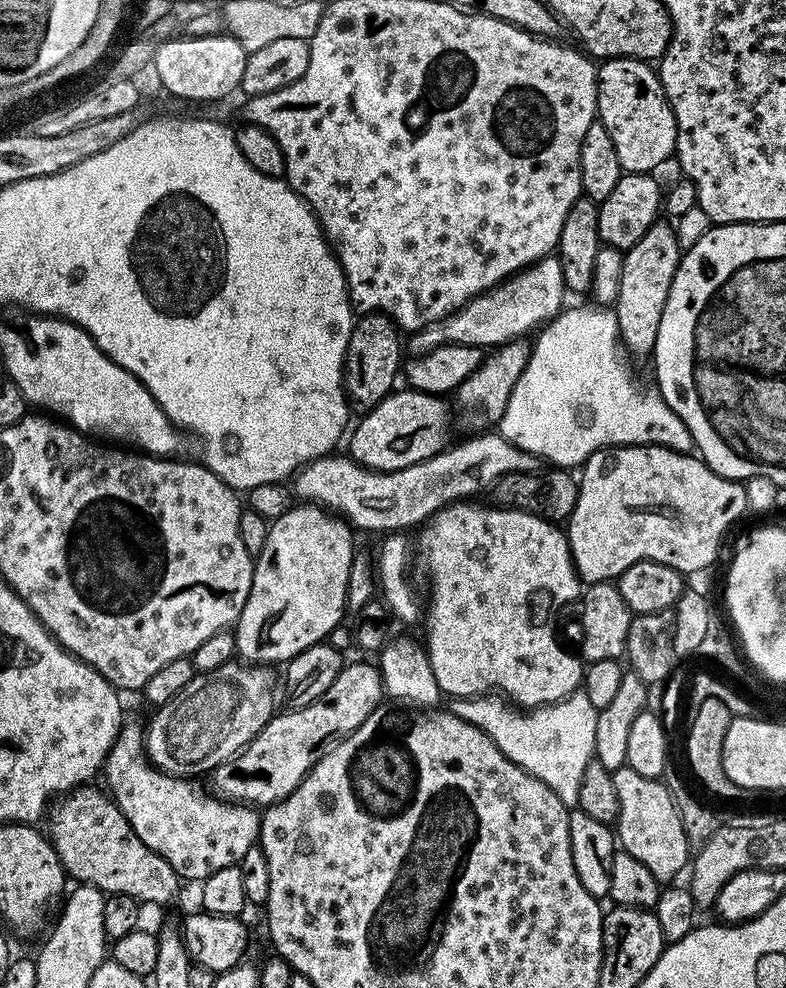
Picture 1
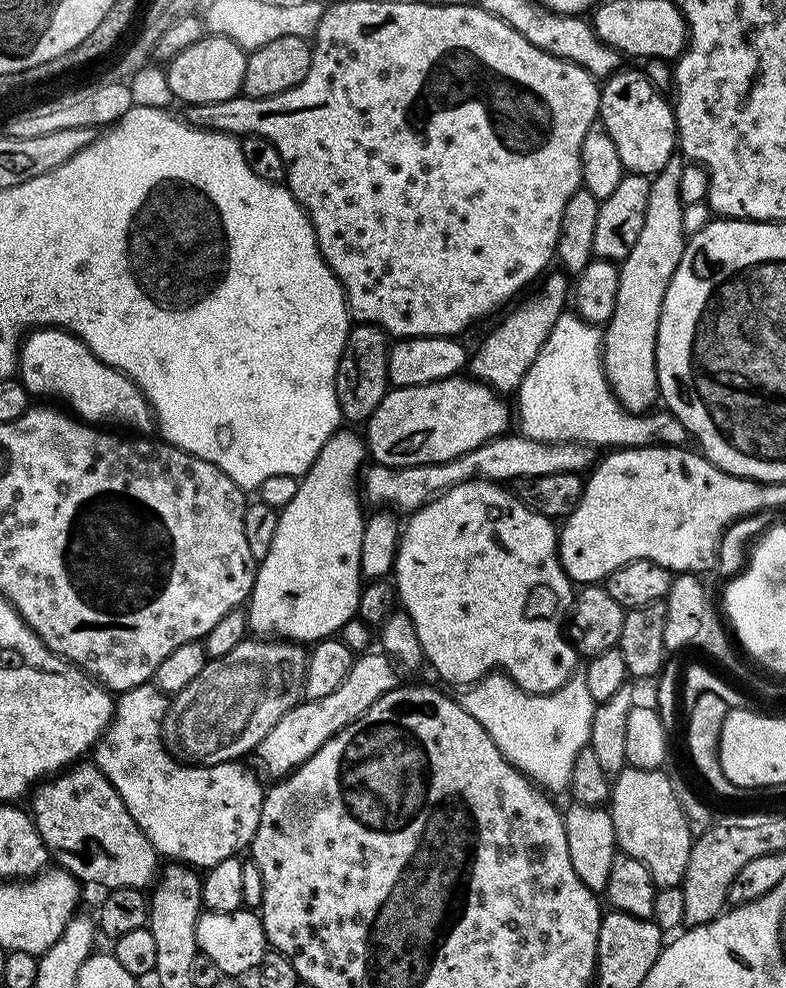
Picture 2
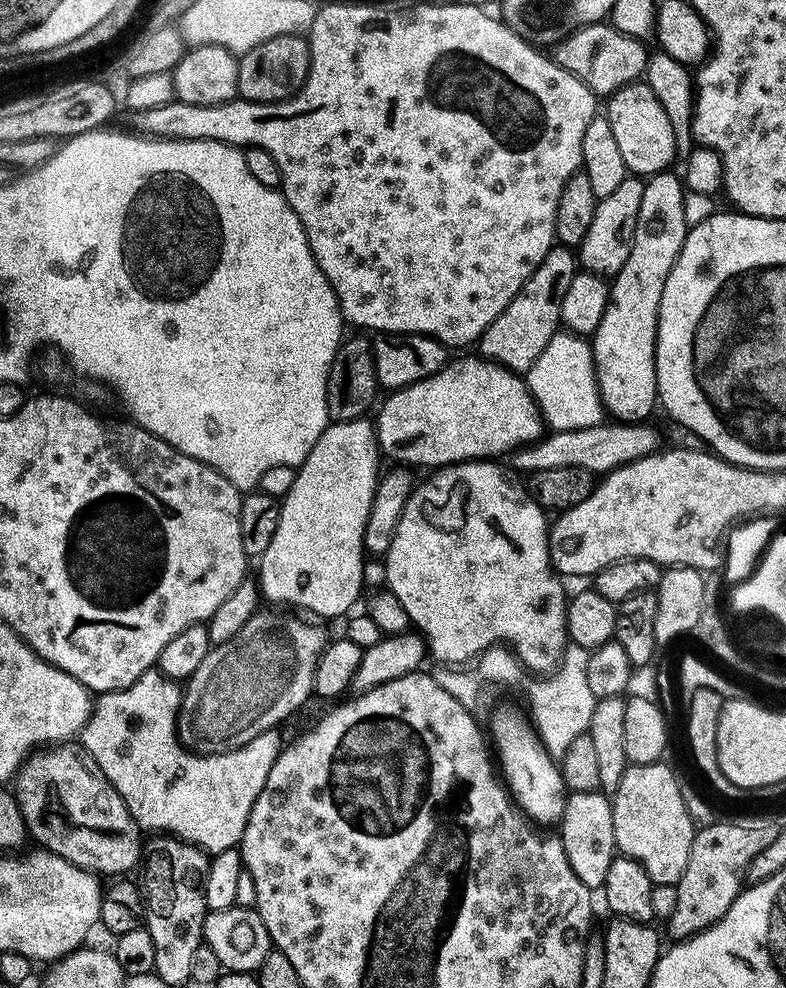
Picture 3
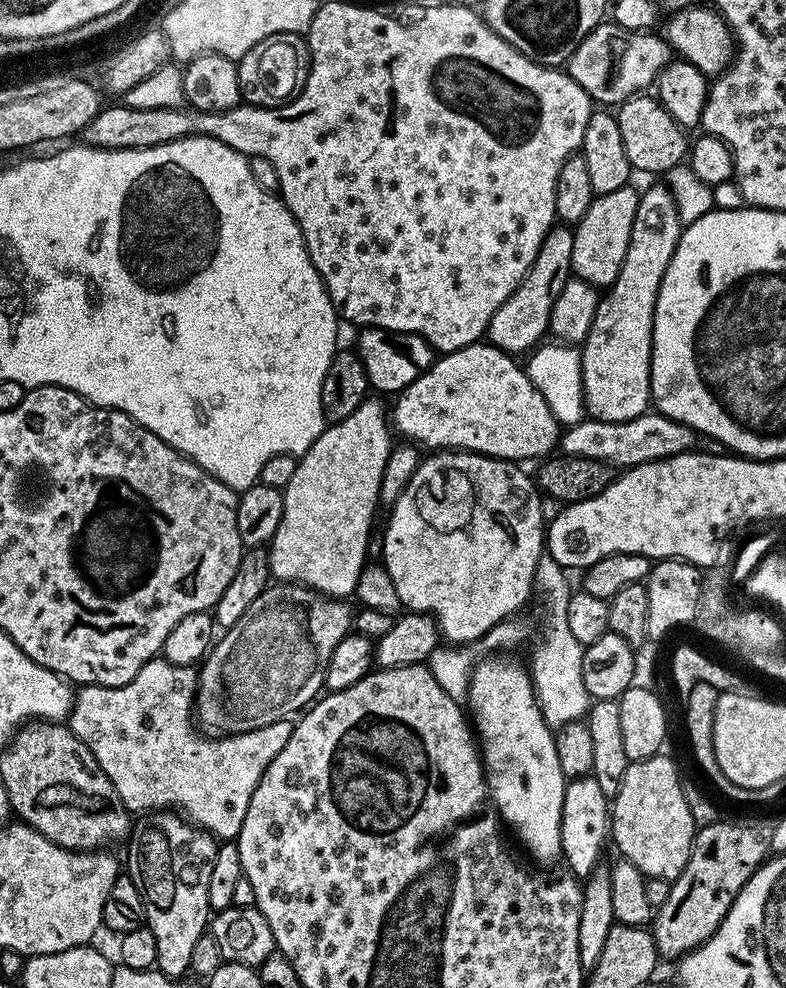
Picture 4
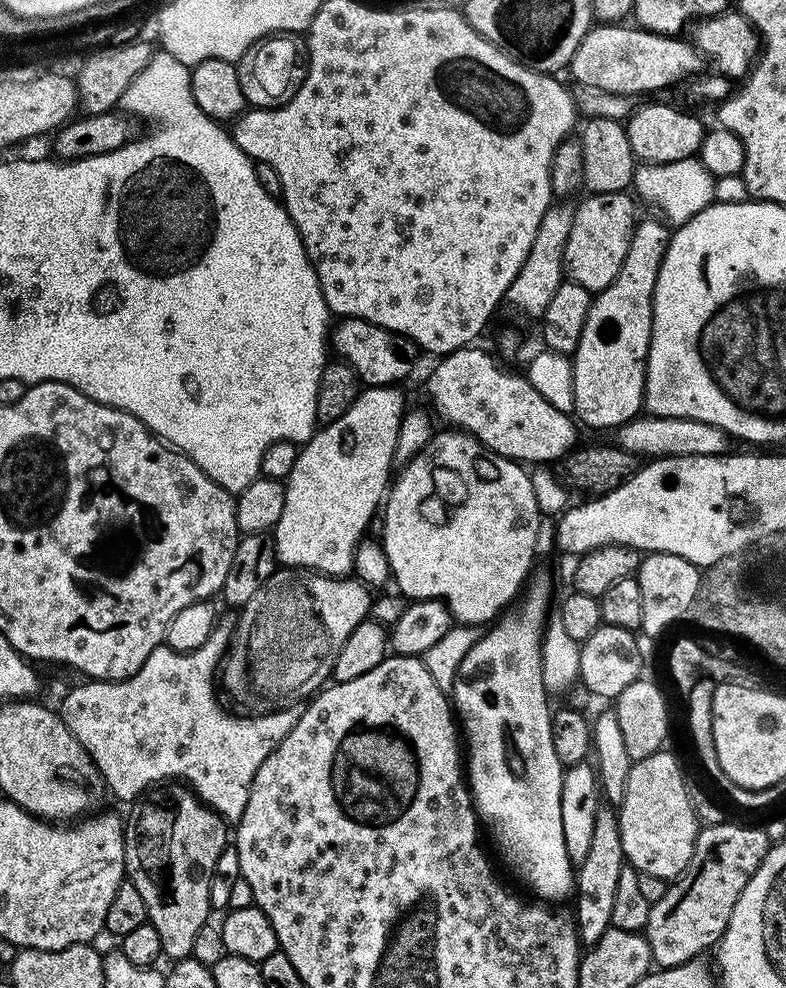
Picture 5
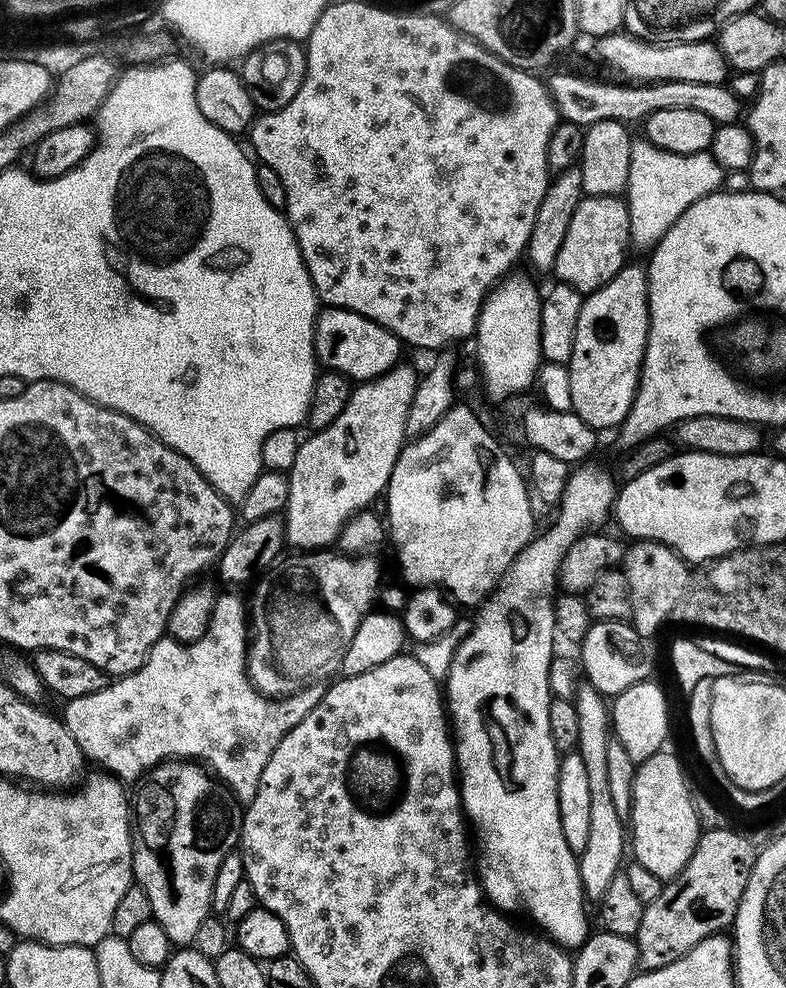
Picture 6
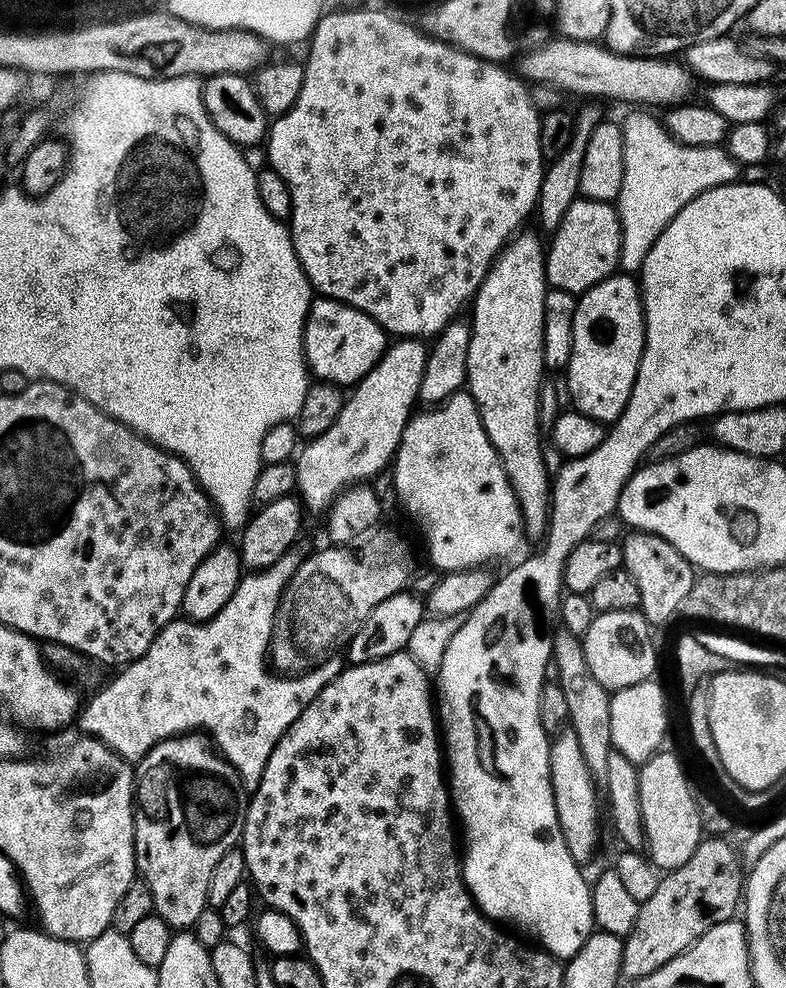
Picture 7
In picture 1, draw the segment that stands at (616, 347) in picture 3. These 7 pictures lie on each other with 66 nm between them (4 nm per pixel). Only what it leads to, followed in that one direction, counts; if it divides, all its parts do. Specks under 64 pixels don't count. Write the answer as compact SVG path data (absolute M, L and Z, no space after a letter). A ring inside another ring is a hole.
M663 222L652 224L644 237L633 248L624 252L622 290L618 290L614 311L618 318L623 347L631 355L632 352L636 356L644 356L647 352L648 355L655 353L662 310L666 306L666 298L670 294L670 286L674 282L681 255L682 249L675 227L671 223Z

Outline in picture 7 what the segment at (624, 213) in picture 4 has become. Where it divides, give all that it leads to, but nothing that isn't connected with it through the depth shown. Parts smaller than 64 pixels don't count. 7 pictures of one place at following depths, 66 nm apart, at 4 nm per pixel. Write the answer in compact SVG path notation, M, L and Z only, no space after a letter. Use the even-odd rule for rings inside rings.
M578 198L551 233L544 269L551 287L573 294L585 292L617 271L620 262L620 213L612 202Z

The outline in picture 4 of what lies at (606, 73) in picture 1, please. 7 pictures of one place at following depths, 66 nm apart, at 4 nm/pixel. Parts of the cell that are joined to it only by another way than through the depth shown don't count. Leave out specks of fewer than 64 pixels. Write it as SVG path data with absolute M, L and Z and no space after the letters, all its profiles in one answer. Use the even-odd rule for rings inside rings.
M634 95L619 105L614 115L618 122L618 131L622 134L622 146L626 146L626 158L637 173L666 174L685 159L690 147L689 137L685 130L676 124L655 95Z

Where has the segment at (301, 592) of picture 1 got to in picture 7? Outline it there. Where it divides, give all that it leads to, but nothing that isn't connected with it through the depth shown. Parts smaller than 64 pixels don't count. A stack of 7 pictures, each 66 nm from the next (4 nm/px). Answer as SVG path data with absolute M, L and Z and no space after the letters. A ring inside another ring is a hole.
M400 338L389 343L374 370L351 389L334 426L299 449L294 460L296 492L309 513L323 513L345 488L371 481L391 465L402 430L412 419L420 399L419 387L429 351L424 344L420 338Z

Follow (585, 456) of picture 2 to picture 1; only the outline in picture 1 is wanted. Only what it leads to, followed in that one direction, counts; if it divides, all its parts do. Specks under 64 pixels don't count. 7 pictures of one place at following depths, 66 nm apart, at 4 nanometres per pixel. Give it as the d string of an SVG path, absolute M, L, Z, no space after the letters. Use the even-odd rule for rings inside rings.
M496 430L454 444L434 454L434 458L426 458L426 462L414 462L414 466L393 472L375 472L357 464L348 454L321 456L295 473L294 492L301 501L311 502L347 520L353 529L400 534L408 530L404 528L415 529L431 520L447 504L467 501L475 497L472 496L475 492L491 489L506 474L535 472L542 464L534 454L514 446Z

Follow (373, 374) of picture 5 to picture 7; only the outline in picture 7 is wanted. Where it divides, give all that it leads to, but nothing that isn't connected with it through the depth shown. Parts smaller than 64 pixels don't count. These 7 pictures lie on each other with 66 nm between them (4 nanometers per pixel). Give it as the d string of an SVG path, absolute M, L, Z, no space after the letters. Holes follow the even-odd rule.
M328 296L313 299L308 308L306 322L302 325L302 355L308 364L309 373L320 382L355 386L363 376L370 374L370 370L374 370L374 366L388 349L389 343L389 333L385 332L378 322L374 322L374 318L362 314L362 310L354 306L344 304L340 300L332 300Z

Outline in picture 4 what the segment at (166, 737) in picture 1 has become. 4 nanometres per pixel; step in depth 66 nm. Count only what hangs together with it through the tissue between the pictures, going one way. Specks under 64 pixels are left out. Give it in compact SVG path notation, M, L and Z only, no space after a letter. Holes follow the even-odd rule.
M269 583L264 593L258 598L254 598L253 604L250 605L250 610L246 610L246 614L242 614L242 618L238 618L238 622L234 622L234 626L223 633L224 637L221 635L213 643L212 651L204 657L199 665L196 682L196 702L194 705L194 716L198 721L199 731L203 735L213 738L217 736L237 736L243 732L258 730L262 726L276 724L280 720L288 720L295 717L301 710L307 709L321 695L324 688L326 670L330 666L330 654L334 654L335 648L338 647L338 642L342 642L342 638L347 636L353 627L354 612L353 610L351 612L344 604L347 603L343 599L322 596L319 592L314 591L313 588L304 587L303 584Z

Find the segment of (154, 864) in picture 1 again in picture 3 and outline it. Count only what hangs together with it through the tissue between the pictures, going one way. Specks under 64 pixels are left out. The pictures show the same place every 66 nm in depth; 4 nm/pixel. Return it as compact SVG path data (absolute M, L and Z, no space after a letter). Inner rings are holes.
M65 742L60 745L53 745L52 747L37 751L32 756L28 757L23 767L14 778L14 795L16 801L19 804L19 809L22 810L22 818L24 824L28 828L28 835L34 841L37 840L39 847L45 852L53 852L58 854L58 858L66 858L66 862L70 862L74 866L78 866L82 870L87 872L94 872L101 877L108 876L107 878L120 878L128 872L132 867L139 865L142 860L142 837L141 828L136 825L134 818L130 814L130 810L126 806L126 802L122 802L122 798L118 794L118 790L114 790L114 786L106 778L106 774L102 772L102 768L98 766L98 762L94 761L92 755L84 748L84 746L78 742Z

